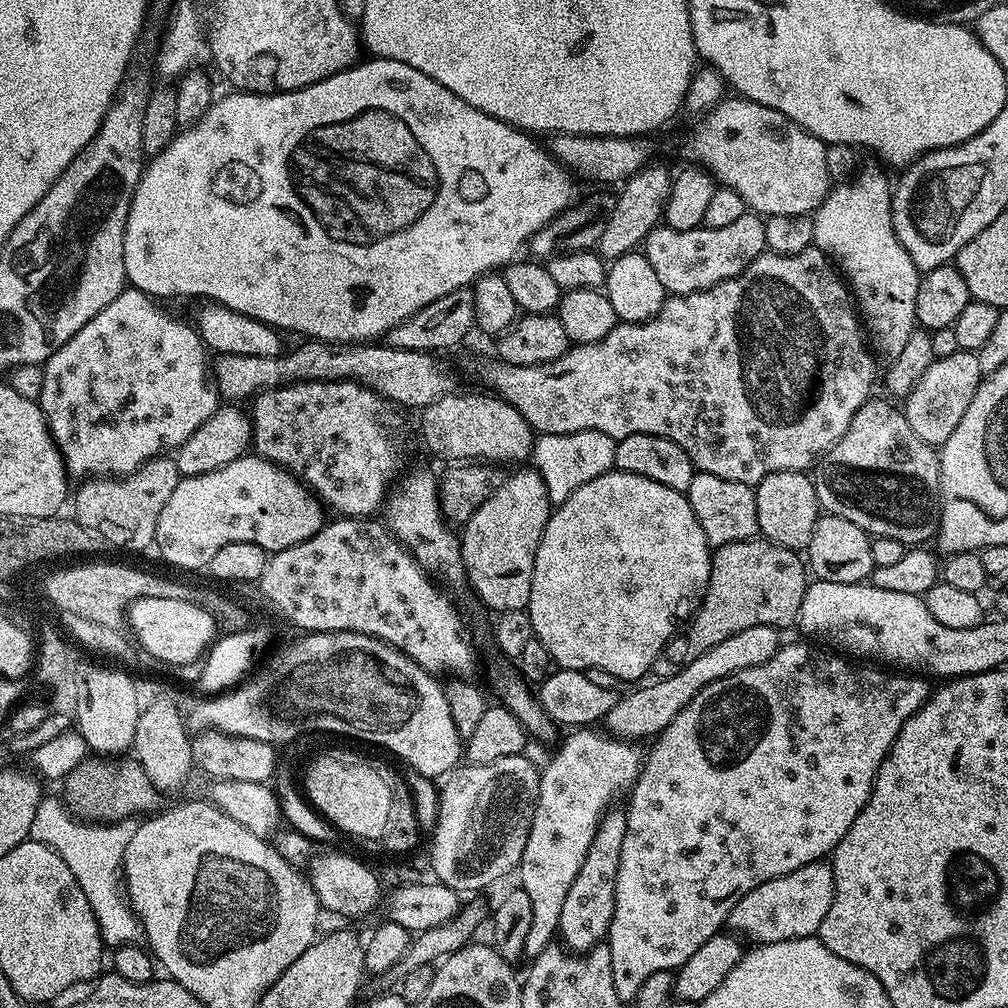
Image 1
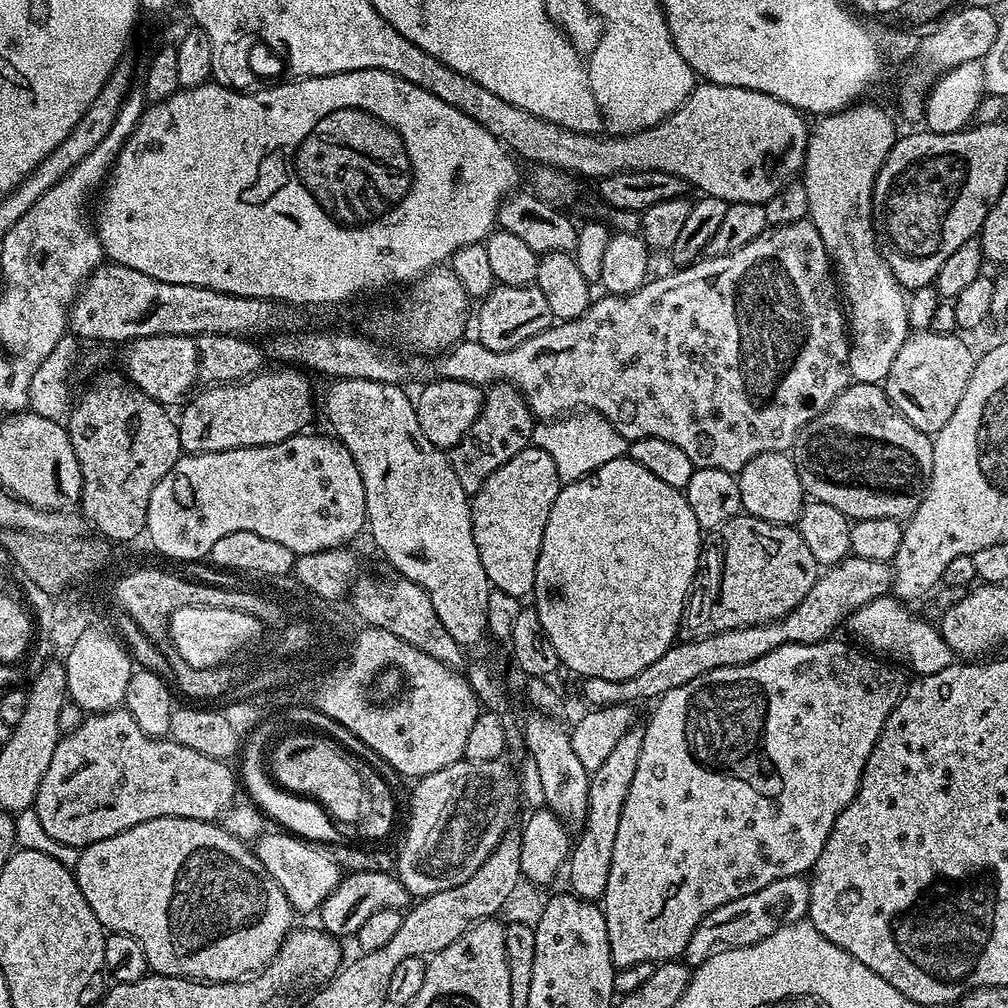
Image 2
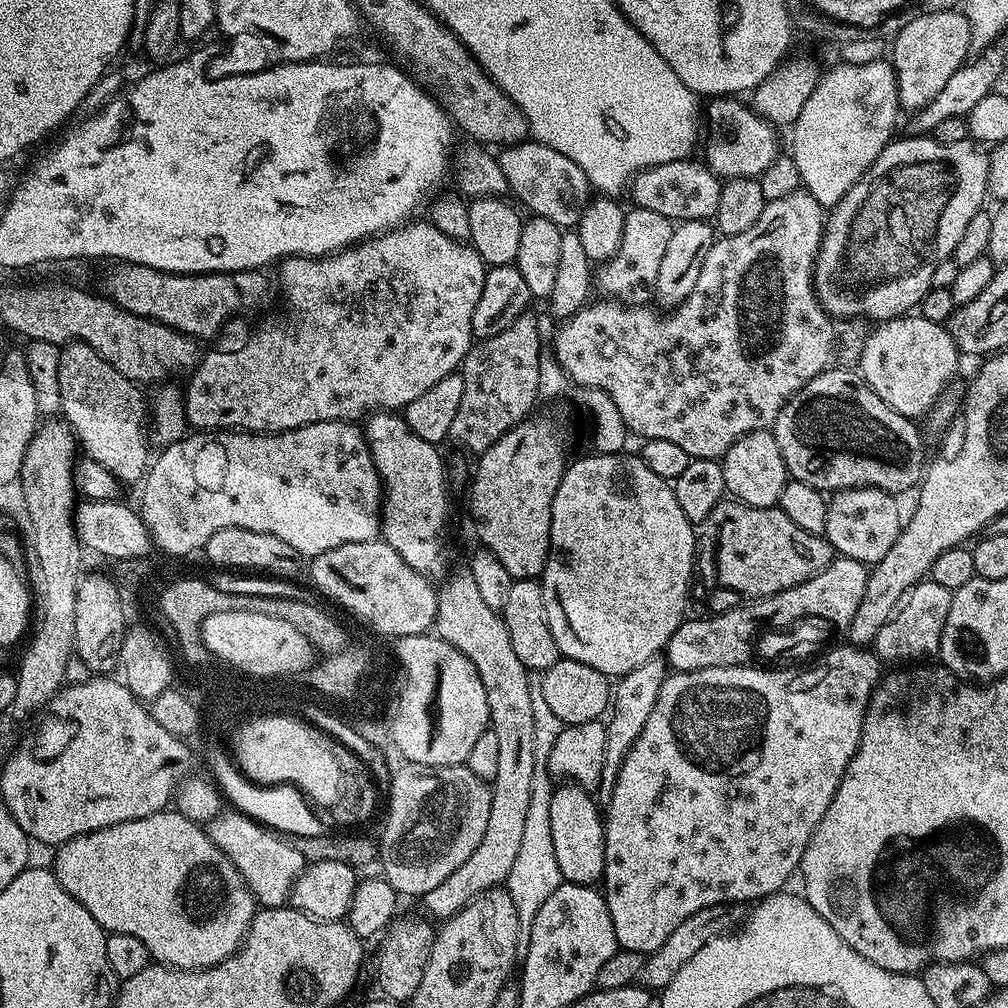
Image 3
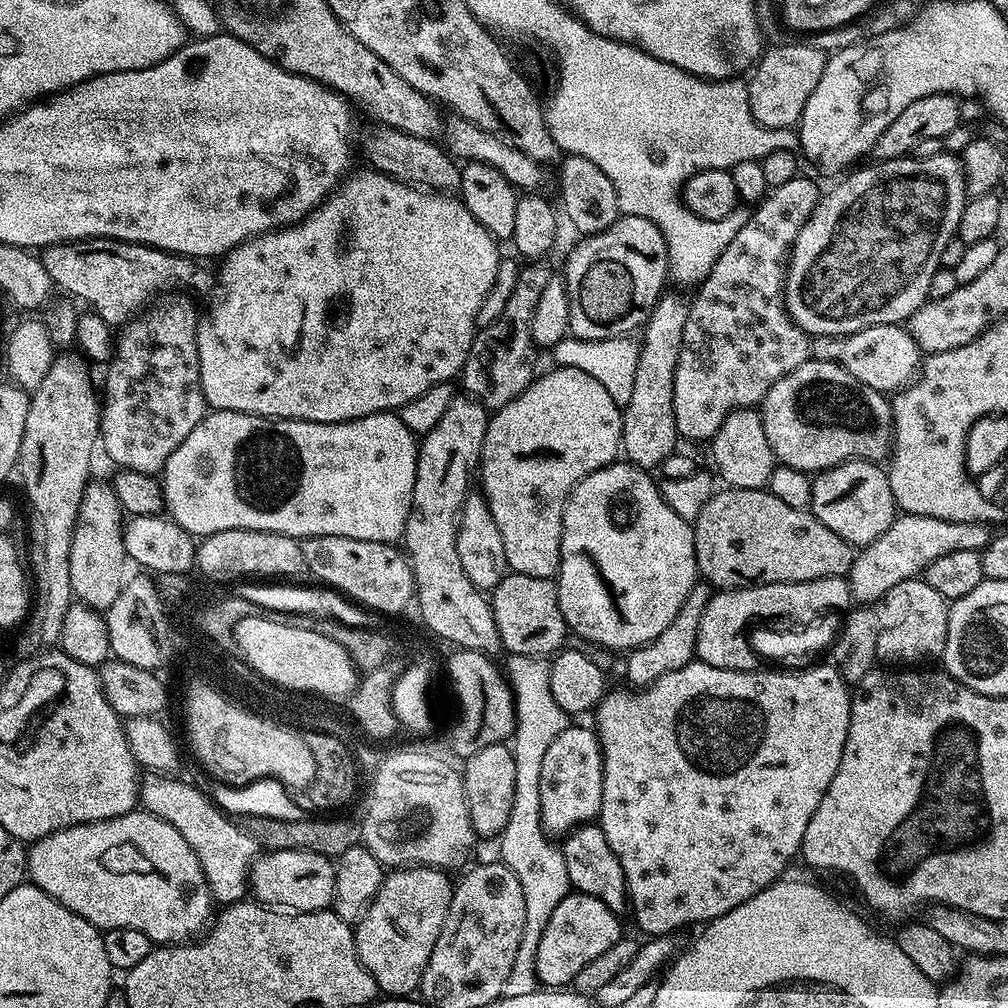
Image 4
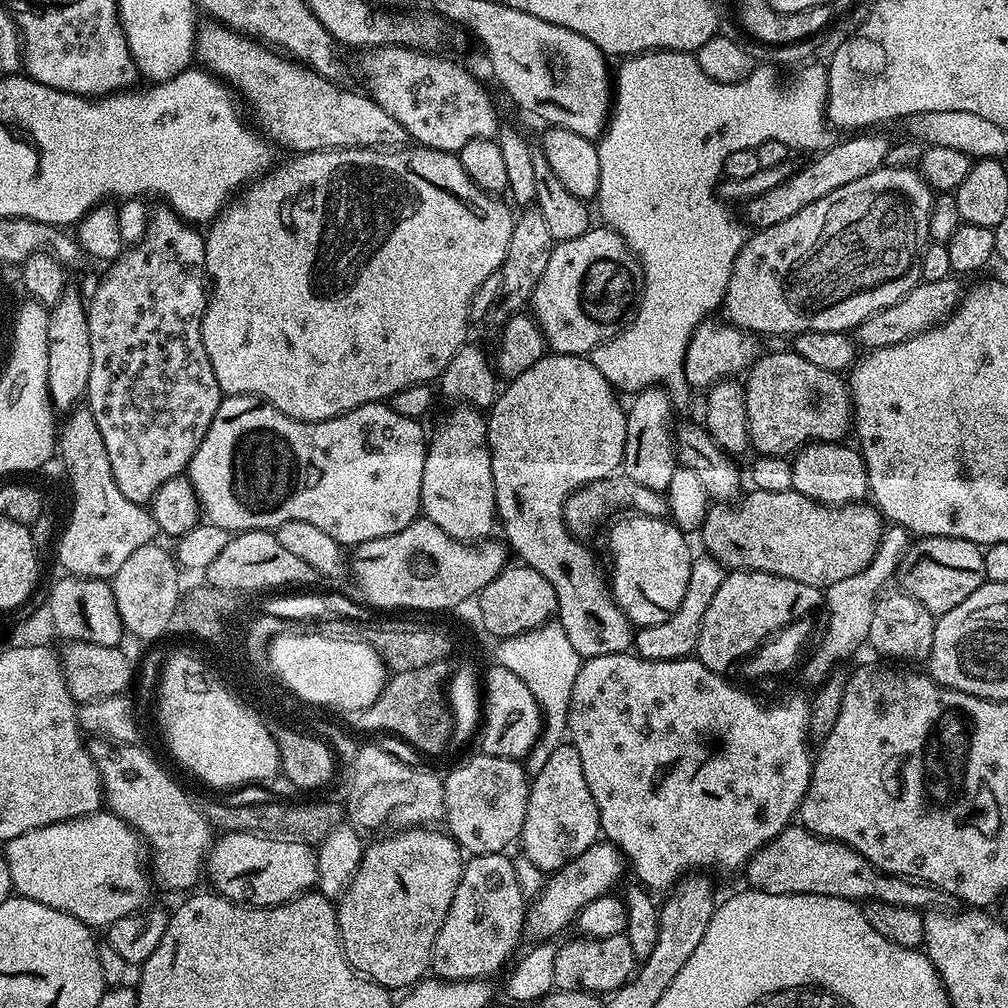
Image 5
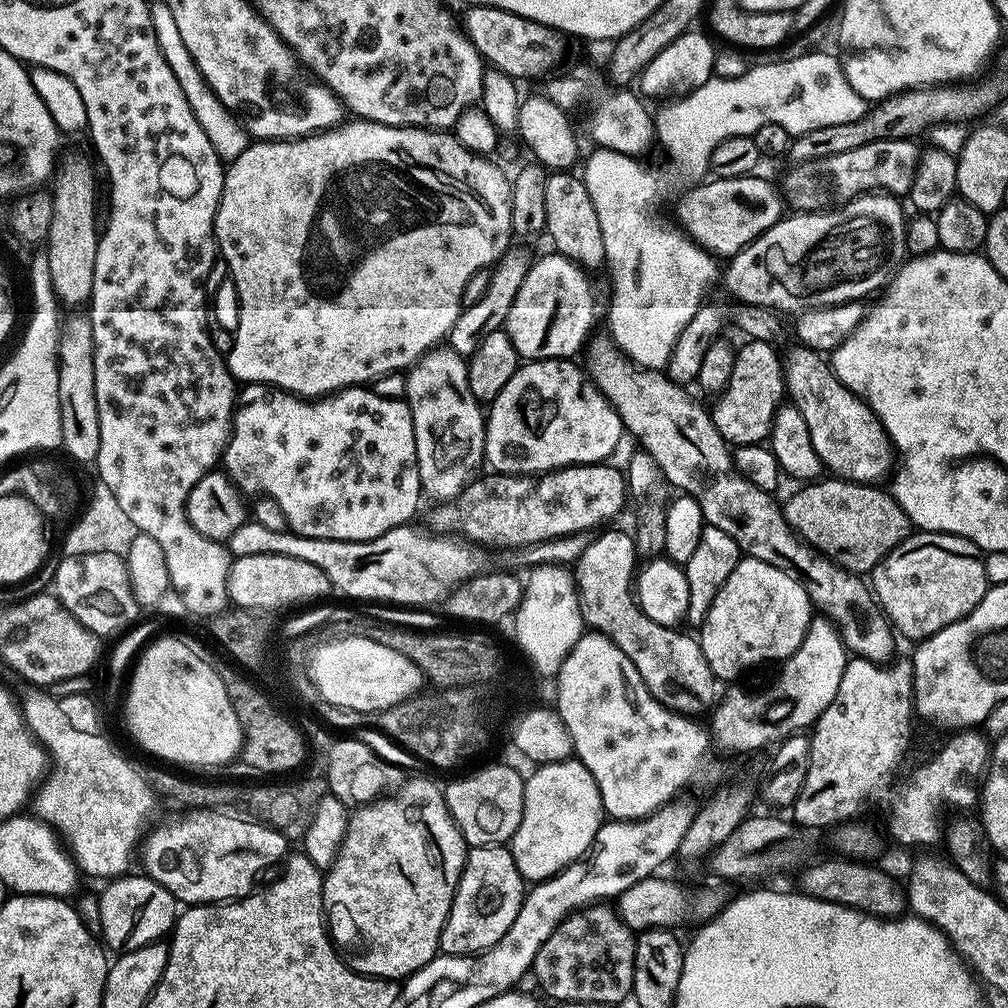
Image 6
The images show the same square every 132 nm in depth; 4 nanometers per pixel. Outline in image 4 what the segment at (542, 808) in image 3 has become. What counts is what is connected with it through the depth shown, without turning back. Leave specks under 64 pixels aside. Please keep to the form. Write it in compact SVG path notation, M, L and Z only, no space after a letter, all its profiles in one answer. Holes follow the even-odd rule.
M509 655L506 679L516 701L516 729L510 737L510 747L514 758L514 806L510 806L510 818L500 831L499 859L518 878L522 886L522 898L526 898L526 926L522 930L522 942L518 942L518 954L514 954L514 966L506 977L504 995L522 998L522 994L534 994L540 979L536 973L538 944L542 942L542 930L550 922L550 914L566 898L572 888L566 874L566 858L559 847L556 848L542 826L542 757L546 749L570 727L570 716L558 706L550 690L549 661L539 656ZM552 843L552 844L551 844Z

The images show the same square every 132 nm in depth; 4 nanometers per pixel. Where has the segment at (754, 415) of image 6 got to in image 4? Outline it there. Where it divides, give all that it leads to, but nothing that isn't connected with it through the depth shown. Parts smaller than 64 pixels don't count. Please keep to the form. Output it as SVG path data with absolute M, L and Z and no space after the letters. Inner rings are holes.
M808 359L802 366L790 370L790 374L778 378L758 405L762 430L766 430L766 442L770 442L772 453L779 463L794 470L815 474L845 464L848 460L884 462L889 459L894 439L889 397L864 387L854 374L845 370L843 364L832 360Z

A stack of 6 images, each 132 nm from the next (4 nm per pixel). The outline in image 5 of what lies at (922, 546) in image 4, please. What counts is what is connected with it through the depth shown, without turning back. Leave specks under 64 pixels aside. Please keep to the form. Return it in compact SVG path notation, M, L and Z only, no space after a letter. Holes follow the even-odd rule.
M885 527L884 536L880 540L880 545L870 562L870 566L866 566L866 570L862 570L858 574L850 574L850 578L842 578L842 582L834 582L823 593L823 607L825 609L828 607L828 629L824 632L824 641L821 642L820 649L809 658L808 665L804 668L812 686L819 686L823 683L829 672L844 662L840 660L846 659L855 648L865 647L870 634L871 619L874 618L877 603L876 595L881 591L879 588L891 576L893 579L897 575L900 560L909 547L910 534L905 528Z

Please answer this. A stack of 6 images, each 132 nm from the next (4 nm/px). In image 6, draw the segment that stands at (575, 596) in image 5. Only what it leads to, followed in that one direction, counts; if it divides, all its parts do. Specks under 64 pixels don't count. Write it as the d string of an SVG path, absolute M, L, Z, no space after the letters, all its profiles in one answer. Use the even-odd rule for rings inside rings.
M571 359L566 360L529 360L521 363L516 369L514 378L502 386L502 390L492 399L486 412L486 446L484 447L484 459L487 467L493 473L505 476L534 476L537 477L546 472L554 472L557 468L569 468L575 464L603 464L608 456L620 444L620 439L625 439L626 429L622 418L616 415L614 406L601 394L600 389L588 379L587 375ZM593 542L586 546L574 564L576 591L580 593L580 609L584 611L585 625L591 631L601 632L610 638L614 646L618 646L618 650L622 650L622 654L634 662L638 674L642 674L642 682L646 682L646 690L650 690L658 702L673 712L699 717L699 712L707 713L717 703L717 678L710 670L710 662L706 662L695 635L687 636L684 632L676 632L680 630L675 627L662 626L654 622L654 618L646 618L646 614L640 610L634 595L634 573L637 568L635 543Z

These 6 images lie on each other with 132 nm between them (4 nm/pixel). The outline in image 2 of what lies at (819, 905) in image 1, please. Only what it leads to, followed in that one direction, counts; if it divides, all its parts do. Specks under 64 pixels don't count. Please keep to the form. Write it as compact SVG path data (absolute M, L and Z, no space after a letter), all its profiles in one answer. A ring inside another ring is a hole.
M804 876L778 878L778 882L770 882L770 886L762 886L762 890L746 894L746 898L734 898L734 902L726 902L706 913L702 922L698 922L694 934L690 934L690 942L682 957L683 963L695 970L714 954L754 946L762 942L762 938L770 938L770 934L805 919L809 906L810 883Z

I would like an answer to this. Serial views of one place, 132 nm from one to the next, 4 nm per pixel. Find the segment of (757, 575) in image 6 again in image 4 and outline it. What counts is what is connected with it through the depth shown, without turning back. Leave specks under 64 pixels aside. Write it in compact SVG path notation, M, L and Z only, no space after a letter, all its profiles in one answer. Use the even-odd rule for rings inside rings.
M843 576L818 578L810 582L755 584L749 588L726 588L717 591L708 599L708 605L702 614L702 622L698 622L696 654L699 663L734 670L738 667L736 639L740 635L743 637L750 626L757 622L793 620L791 622L793 625L801 626L810 623L813 618L825 612L835 613L844 607L847 609L852 603L852 591Z

